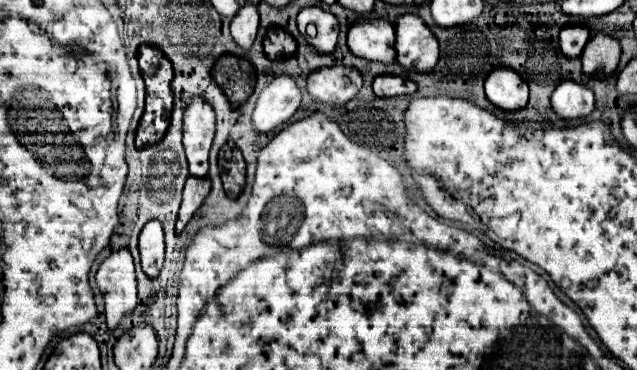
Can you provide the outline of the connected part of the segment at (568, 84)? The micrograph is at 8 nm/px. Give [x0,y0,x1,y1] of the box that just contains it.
[552,80,594,120]

